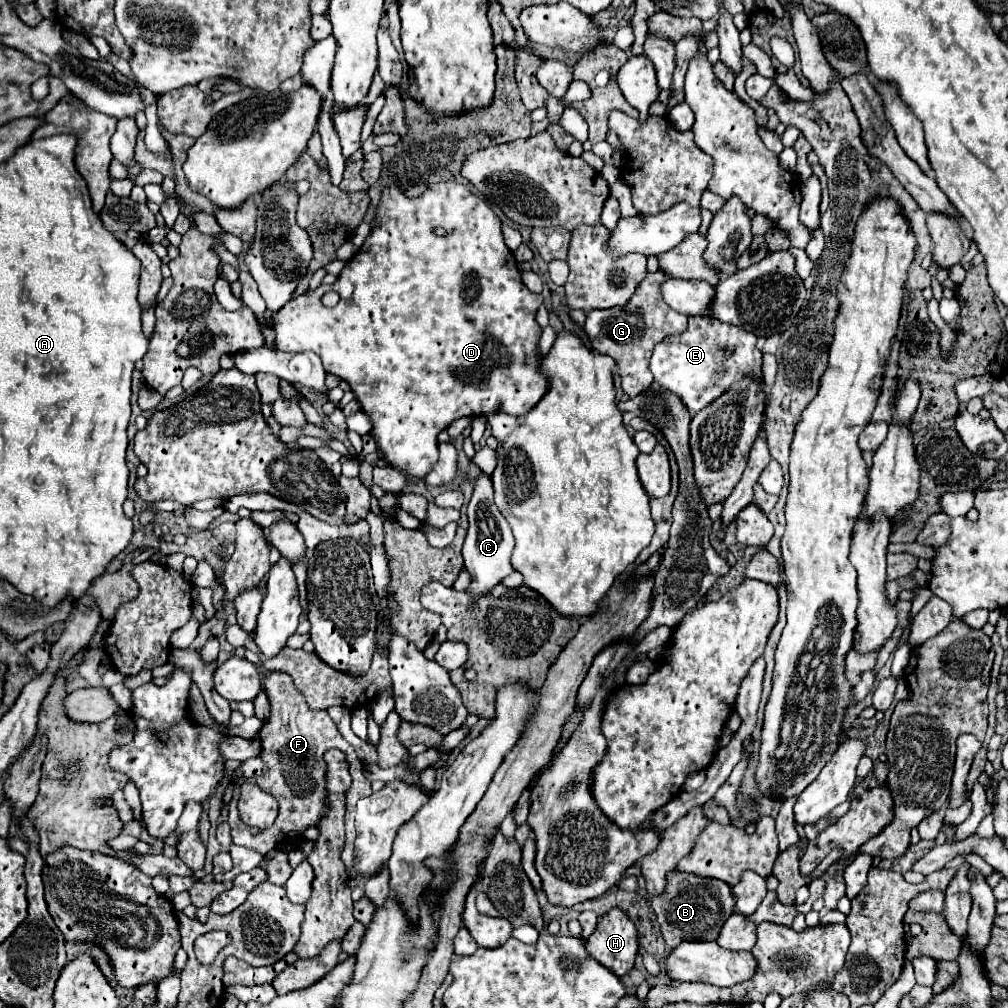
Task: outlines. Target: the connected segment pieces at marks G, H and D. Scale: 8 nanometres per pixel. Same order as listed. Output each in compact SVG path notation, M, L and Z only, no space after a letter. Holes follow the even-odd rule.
M663 271L649 273L643 279L639 291L635 291L631 301L627 303L627 307L619 307L619 309L613 307L611 311L591 311L587 315L585 333L591 341L591 349L595 353L609 355L615 359L617 373L621 377L621 387L629 397L643 393L653 381L653 375L649 371L649 359L653 347L659 341L663 341L667 335L677 335L687 329L687 317L679 315L677 311L671 311L671 307L663 303L661 283L665 279L667 275Z
M611 909L599 919L595 933L585 941L585 949L591 959L623 977L633 969L639 949L635 925L623 911Z
M435 183L429 185L427 191L415 199L405 197L399 187L385 187L383 189L383 199L377 209L379 227L371 231L363 247L357 251L357 255L345 265L341 271L339 279L333 285L321 285L301 297L291 299L277 315L275 315L275 331L277 331L277 349L281 351L291 351L291 353L301 353L301 351L313 351L321 357L323 367L327 373L333 373L341 377L343 381L349 383L351 391L355 393L357 401L361 403L361 409L371 417L373 421L373 433L375 439L381 443L385 457L391 465L399 467L407 475L423 479L427 471L435 465L435 459L439 457L437 451L437 435L439 431L447 429L455 419L459 417L477 417L483 413L507 413L507 415L525 415L529 413L539 399L547 393L547 377L539 371L541 357L539 357L539 337L541 337L541 327L535 321L535 313L539 305L543 303L541 295L531 293L523 281L521 273L517 269L517 261L513 253L507 249L503 243L503 233L501 233L501 219L479 199L475 197L465 185L459 183ZM335 291L339 293L339 303L335 307L325 307L321 303L319 293L329 293Z

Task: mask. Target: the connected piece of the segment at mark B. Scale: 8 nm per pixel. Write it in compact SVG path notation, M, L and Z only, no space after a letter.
M669 873L665 891L653 897L651 905L669 949L675 949L681 941L715 941L723 923L731 913L735 913L735 899L727 883L719 883L719 879L699 879L697 875L683 873Z

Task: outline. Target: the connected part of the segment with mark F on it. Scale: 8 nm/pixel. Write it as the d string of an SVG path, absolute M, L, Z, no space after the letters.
M275 671L273 675L263 679L265 693L271 701L271 717L261 729L261 759L267 763L267 773L261 777L252 778L252 782L257 783L261 789L271 793L279 801L279 817L271 825L271 829L259 831L257 835L251 835L251 829L243 825L239 819L237 803L240 797L240 790L235 790L231 802L228 804L229 813L227 823L231 827L231 837L233 843L237 845L247 845L249 849L259 851L265 855L269 849L275 849L283 841L297 841L303 839L305 831L309 827L319 827L319 821L325 815L327 809L327 785L325 785L325 773L327 773L327 763L323 755L329 749L339 749L345 753L345 761L349 765L351 773L351 787L347 789L345 795L345 831L347 831L347 841L345 849L341 853L343 863L351 863L351 851L353 851L353 841L355 841L355 803L361 797L371 795L371 781L363 775L363 761L357 757L355 749L341 737L335 721L329 717L327 711L311 711L307 707L305 697L299 693L299 689L293 685L293 679L287 673Z

